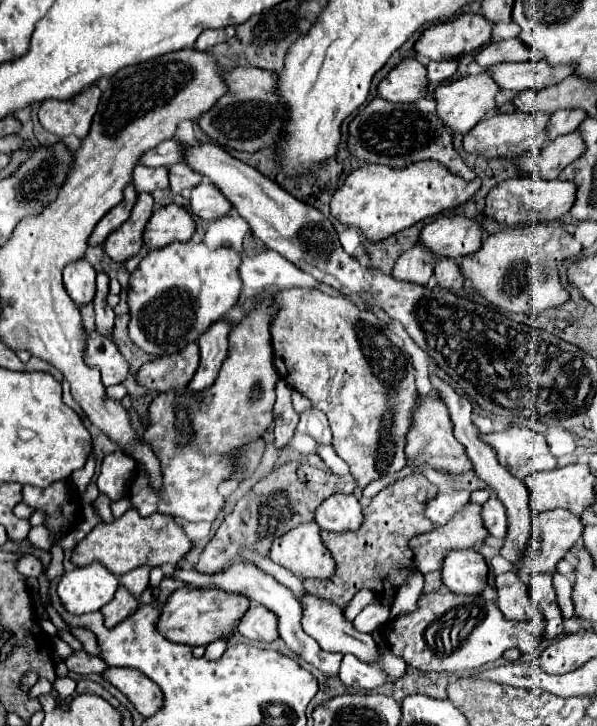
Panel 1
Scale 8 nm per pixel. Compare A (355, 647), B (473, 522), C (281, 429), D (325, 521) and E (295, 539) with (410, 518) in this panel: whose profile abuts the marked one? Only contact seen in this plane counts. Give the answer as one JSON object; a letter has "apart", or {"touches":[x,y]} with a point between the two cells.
{"A":{"touches":[325,598]},"B":{"touches":[410,547]},"C":"apart","D":{"touches":[349,530]},"E":{"touches":[332,558]}}

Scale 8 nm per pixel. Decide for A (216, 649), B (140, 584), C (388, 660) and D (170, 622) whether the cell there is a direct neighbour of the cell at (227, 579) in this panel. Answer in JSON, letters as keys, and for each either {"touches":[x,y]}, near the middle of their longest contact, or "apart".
{"A":"apart","B":"apart","C":{"touches":[339,665]},"D":{"touches":[233,592]}}

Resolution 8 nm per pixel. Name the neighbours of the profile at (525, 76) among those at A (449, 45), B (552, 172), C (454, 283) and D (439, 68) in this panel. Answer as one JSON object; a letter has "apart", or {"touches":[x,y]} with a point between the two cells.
{"A":"apart","B":"apart","C":"apart","D":"apart"}

